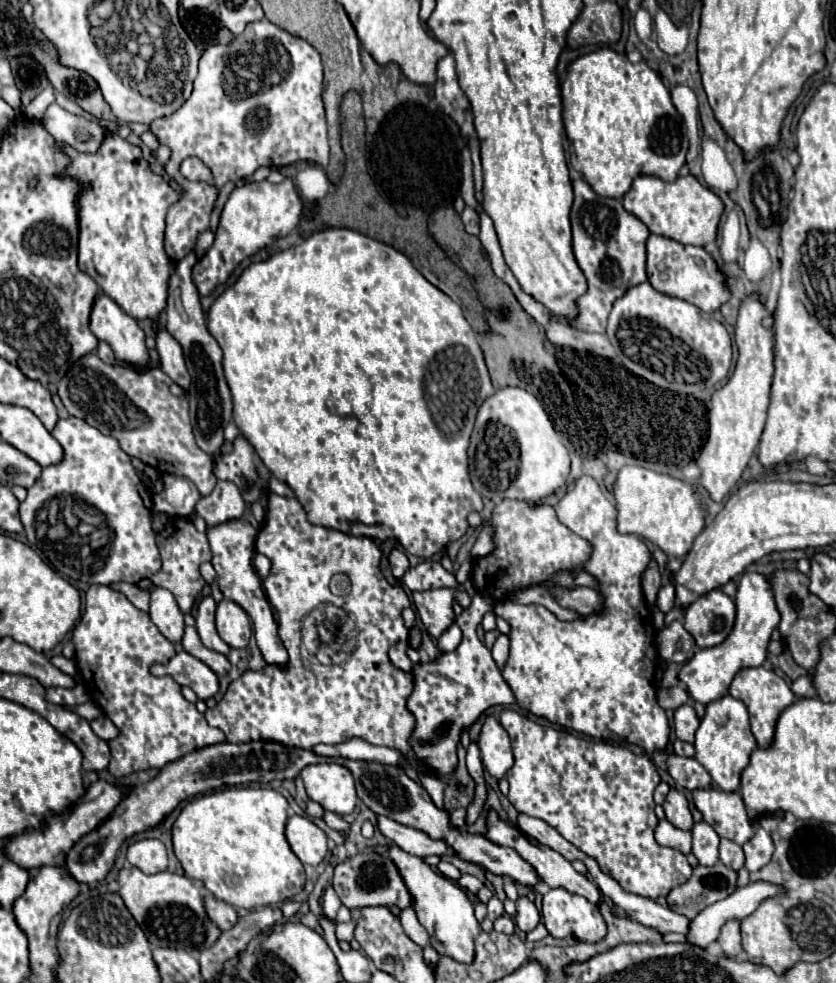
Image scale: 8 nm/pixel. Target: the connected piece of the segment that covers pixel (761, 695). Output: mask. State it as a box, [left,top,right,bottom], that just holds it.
[730,666,798,748]

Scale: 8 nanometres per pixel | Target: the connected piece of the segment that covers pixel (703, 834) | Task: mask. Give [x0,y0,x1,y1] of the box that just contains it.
[692,822,718,866]

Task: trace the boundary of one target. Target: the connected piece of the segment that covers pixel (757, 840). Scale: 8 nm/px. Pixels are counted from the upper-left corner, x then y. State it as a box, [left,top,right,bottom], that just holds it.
[744,828,774,872]

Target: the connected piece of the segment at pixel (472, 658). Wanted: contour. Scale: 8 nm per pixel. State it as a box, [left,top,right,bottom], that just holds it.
[408,594,516,808]

